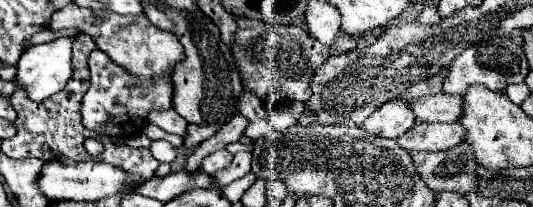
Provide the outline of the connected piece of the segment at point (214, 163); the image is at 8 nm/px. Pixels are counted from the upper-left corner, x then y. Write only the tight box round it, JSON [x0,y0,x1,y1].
[201,149,233,173]

